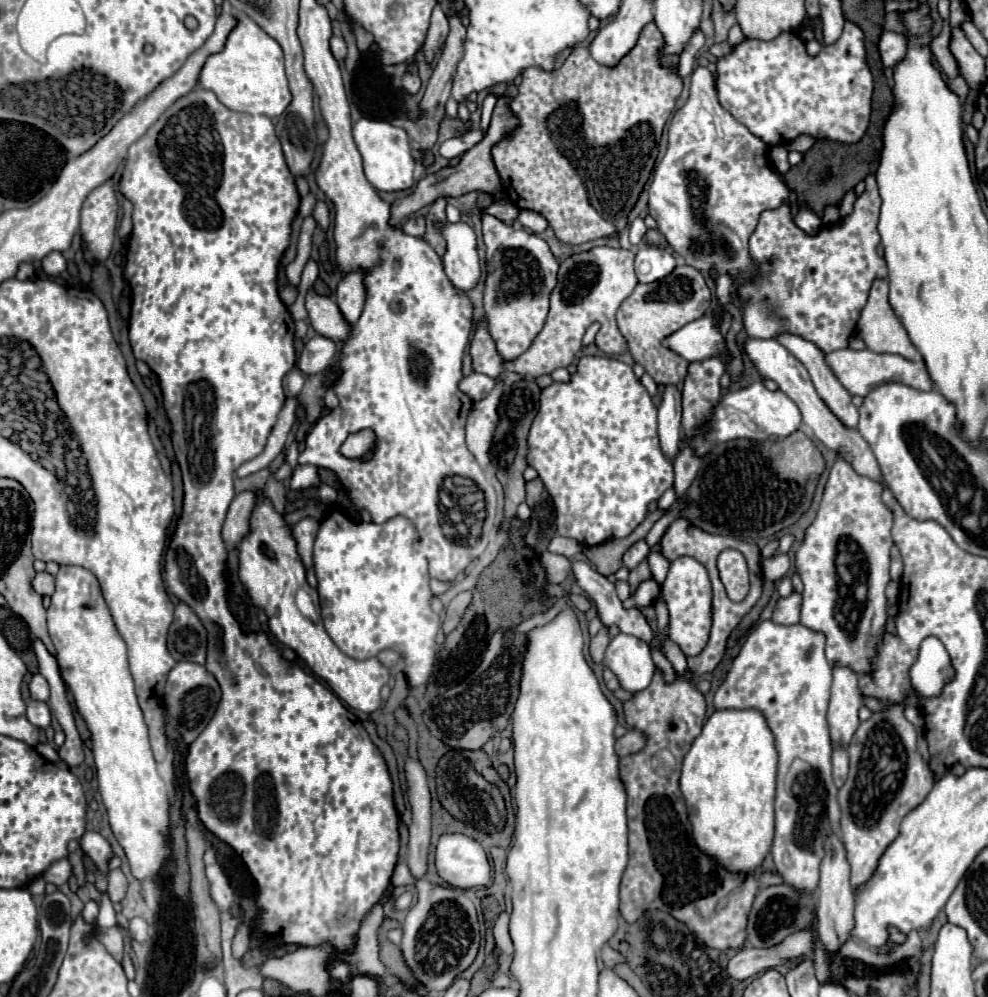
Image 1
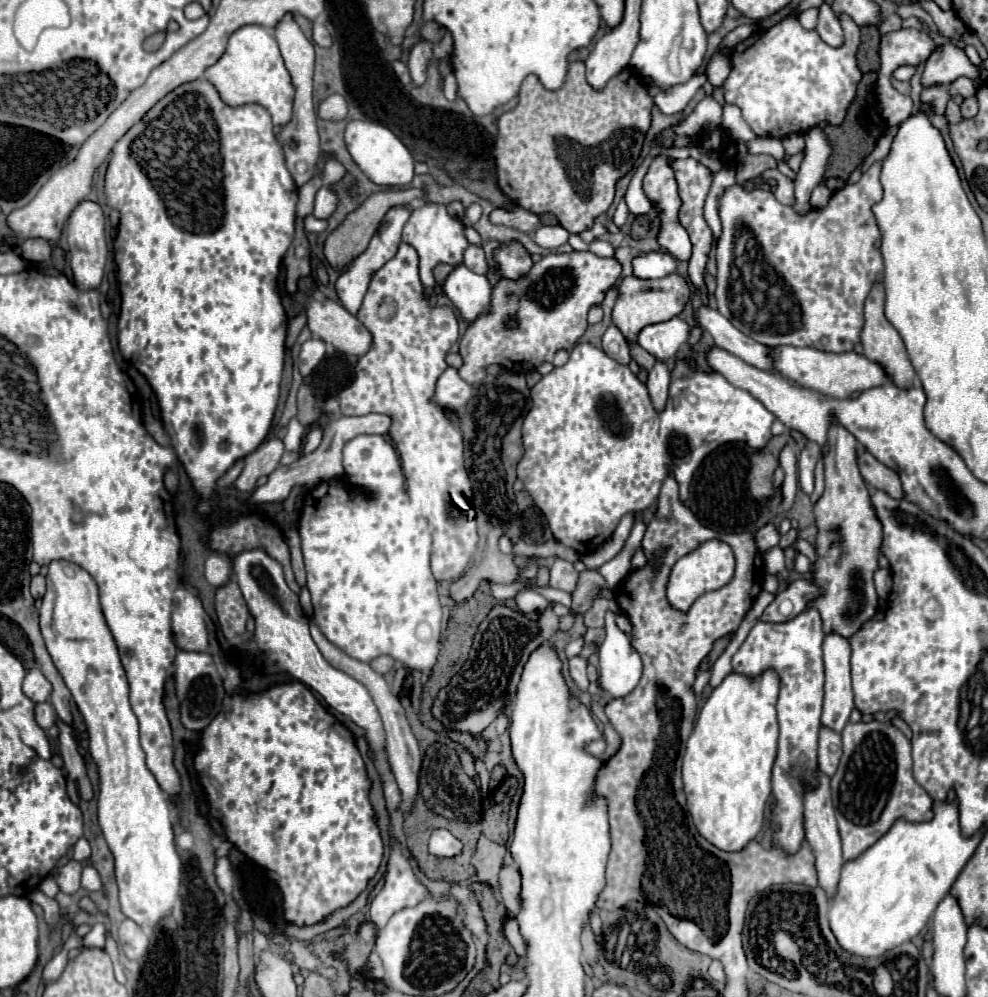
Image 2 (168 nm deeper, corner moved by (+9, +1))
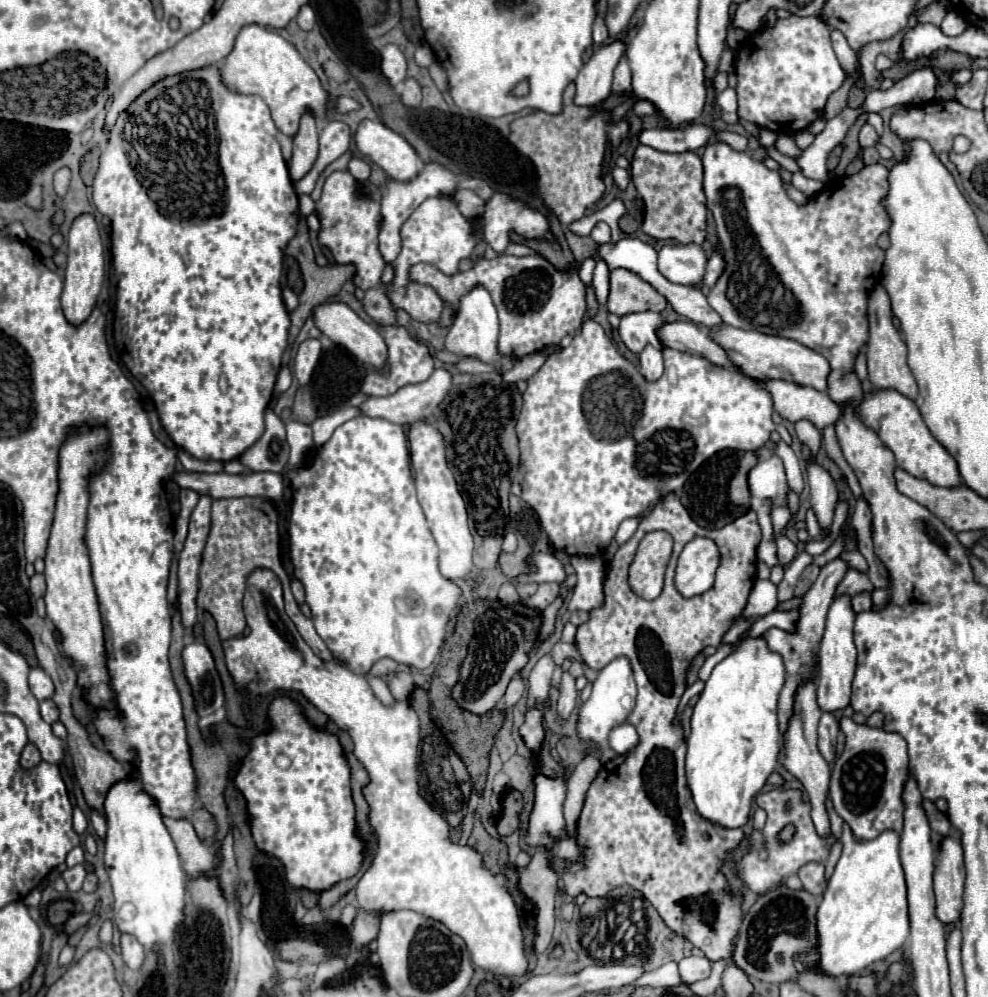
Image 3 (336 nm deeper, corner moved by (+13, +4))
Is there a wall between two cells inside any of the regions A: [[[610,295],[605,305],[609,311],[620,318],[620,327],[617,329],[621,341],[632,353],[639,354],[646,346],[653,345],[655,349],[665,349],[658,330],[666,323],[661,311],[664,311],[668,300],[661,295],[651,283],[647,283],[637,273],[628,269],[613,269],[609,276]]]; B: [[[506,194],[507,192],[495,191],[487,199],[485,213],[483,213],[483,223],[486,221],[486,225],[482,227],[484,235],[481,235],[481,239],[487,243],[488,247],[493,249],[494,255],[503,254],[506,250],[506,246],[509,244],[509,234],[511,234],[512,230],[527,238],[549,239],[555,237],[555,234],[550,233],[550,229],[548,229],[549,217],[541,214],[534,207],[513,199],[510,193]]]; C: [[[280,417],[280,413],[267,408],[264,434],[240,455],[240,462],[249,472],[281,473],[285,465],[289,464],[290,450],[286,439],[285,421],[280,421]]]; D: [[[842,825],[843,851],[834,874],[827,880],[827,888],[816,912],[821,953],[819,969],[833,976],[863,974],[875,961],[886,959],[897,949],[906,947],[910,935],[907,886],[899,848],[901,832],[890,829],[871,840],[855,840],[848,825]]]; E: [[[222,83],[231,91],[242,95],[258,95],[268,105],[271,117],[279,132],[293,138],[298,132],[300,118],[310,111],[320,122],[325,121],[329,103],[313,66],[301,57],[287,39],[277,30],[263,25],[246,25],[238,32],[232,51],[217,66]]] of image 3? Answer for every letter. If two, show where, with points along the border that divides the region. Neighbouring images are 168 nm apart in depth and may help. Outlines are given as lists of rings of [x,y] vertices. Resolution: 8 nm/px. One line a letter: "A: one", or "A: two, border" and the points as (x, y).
A: two, border (659, 312), (654, 310), (629, 312), (621, 318)
B: one
C: one
D: one
E: one

